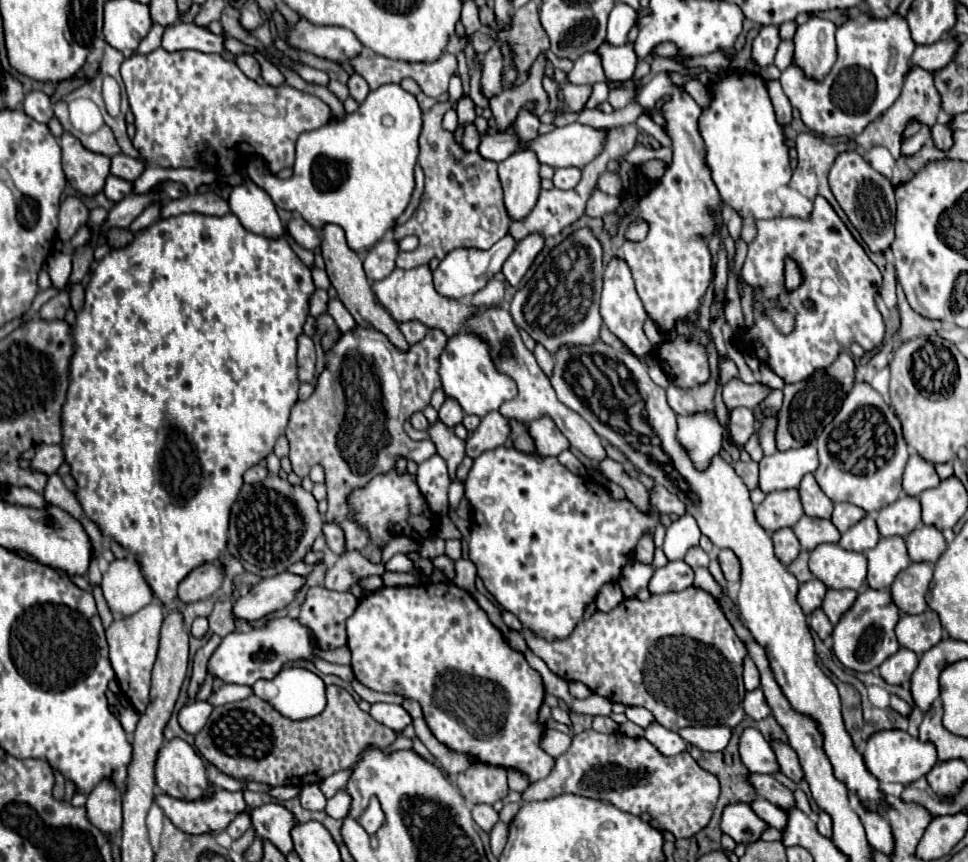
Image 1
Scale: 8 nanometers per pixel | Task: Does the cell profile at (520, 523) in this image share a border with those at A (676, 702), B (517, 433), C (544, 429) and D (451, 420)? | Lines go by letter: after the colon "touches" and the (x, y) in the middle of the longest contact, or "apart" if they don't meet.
A: touches (551, 640)
B: touches (521, 451)
C: touches (548, 456)
D: apart

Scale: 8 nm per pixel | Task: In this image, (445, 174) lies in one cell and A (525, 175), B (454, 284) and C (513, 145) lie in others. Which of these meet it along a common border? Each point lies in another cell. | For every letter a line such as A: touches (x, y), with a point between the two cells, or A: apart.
A: touches (502, 193)
B: touches (474, 248)
C: touches (484, 159)

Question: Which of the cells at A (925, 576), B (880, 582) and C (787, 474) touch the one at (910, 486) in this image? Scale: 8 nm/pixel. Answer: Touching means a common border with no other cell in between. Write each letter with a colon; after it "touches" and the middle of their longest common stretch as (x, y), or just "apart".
A: apart
B: apart
C: apart

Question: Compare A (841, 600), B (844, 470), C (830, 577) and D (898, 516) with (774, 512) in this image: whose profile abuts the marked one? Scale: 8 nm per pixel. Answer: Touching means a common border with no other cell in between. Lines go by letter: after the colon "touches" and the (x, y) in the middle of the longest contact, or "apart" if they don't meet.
A: apart
B: apart
C: apart
D: apart

